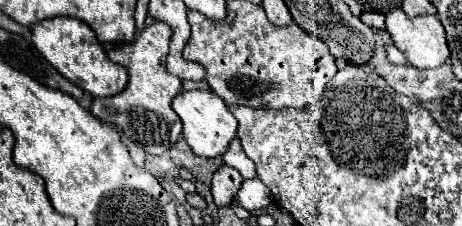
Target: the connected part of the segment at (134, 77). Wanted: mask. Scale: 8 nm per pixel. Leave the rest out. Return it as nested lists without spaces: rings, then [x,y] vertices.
[[[154,22],[146,26],[132,42],[120,44],[108,52],[108,58],[116,64],[122,64],[128,70],[128,86],[124,92],[110,98],[94,98],[90,112],[94,118],[108,122],[120,132],[144,148],[146,154],[158,156],[170,150],[182,134],[182,122],[176,118],[176,112],[170,108],[172,98],[182,90],[182,82],[176,76],[166,72],[166,58],[170,46],[172,30],[164,22]]]

